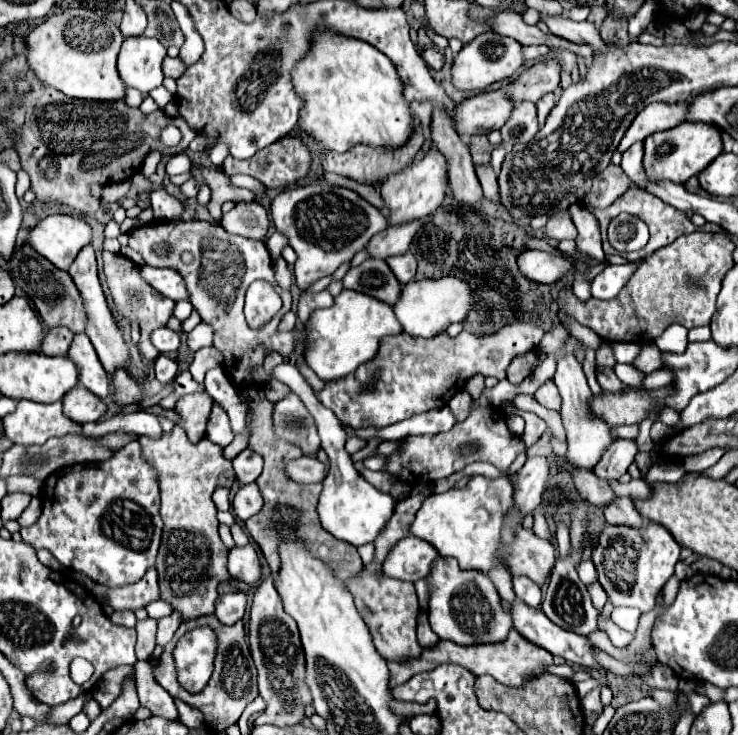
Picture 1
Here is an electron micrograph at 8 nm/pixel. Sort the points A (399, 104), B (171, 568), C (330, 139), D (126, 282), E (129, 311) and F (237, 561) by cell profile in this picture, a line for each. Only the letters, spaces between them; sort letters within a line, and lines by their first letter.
A C
B
D E
F

